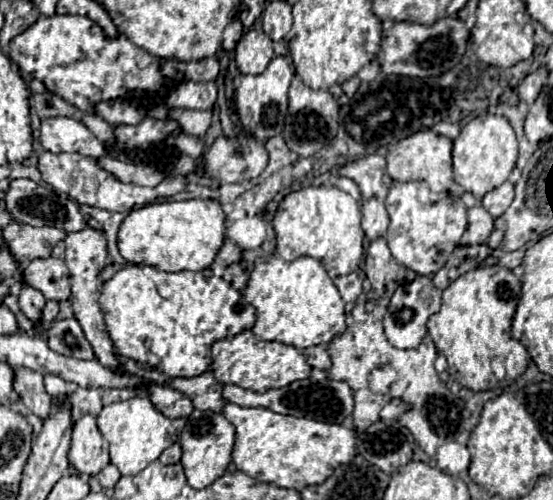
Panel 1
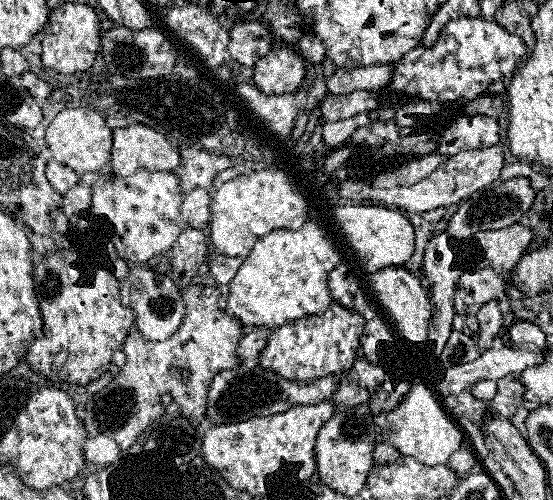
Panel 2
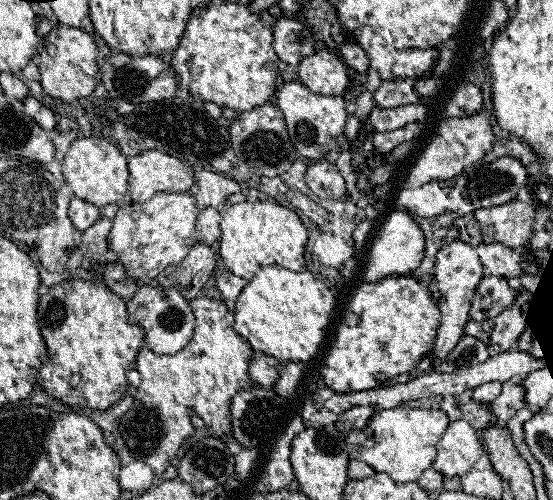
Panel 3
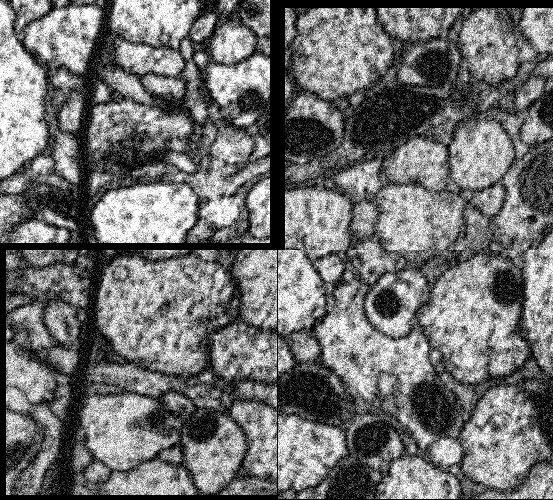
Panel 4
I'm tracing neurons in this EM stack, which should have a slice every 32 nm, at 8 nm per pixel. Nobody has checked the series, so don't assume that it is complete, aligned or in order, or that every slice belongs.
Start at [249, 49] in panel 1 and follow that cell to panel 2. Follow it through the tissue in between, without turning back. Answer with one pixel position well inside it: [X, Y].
[279, 71]

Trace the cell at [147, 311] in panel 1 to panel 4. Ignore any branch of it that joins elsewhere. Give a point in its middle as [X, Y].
[157, 316]

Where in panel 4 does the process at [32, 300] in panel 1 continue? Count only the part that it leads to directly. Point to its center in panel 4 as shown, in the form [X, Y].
[58, 317]

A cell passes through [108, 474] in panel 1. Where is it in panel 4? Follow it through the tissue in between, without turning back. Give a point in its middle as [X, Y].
[96, 472]

